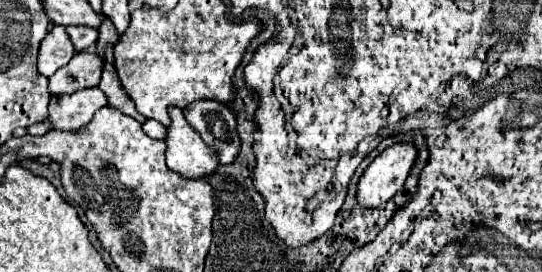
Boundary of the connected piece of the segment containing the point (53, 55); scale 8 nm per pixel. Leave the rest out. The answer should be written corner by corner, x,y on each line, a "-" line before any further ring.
55,25
41,43
37,69
43,77
51,77
59,67
67,65
75,53
77,51
65,33
65,27

